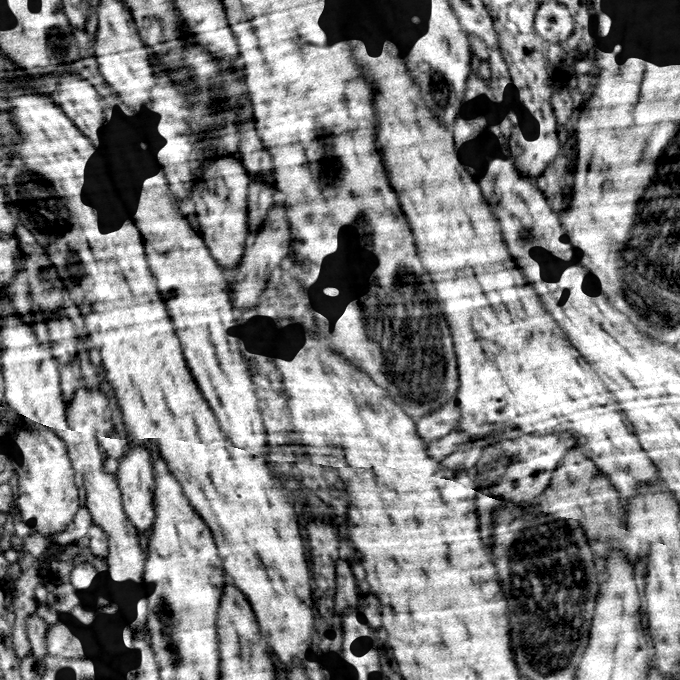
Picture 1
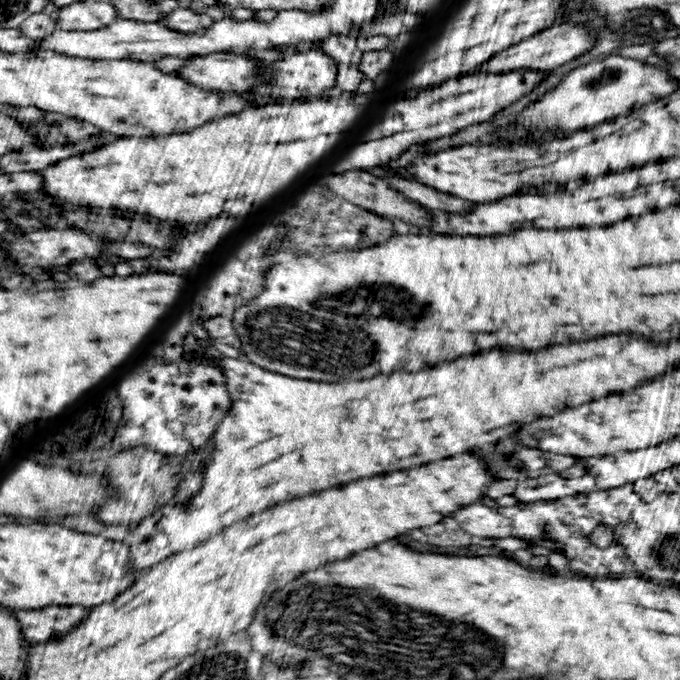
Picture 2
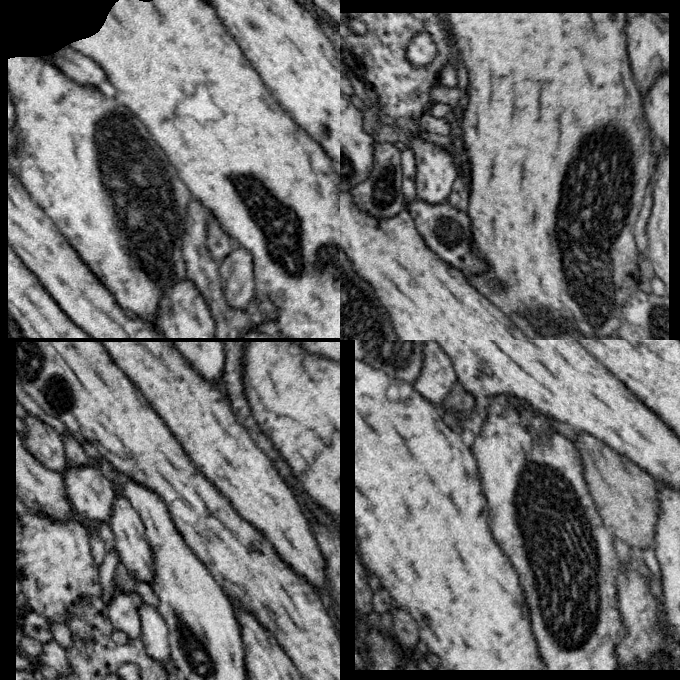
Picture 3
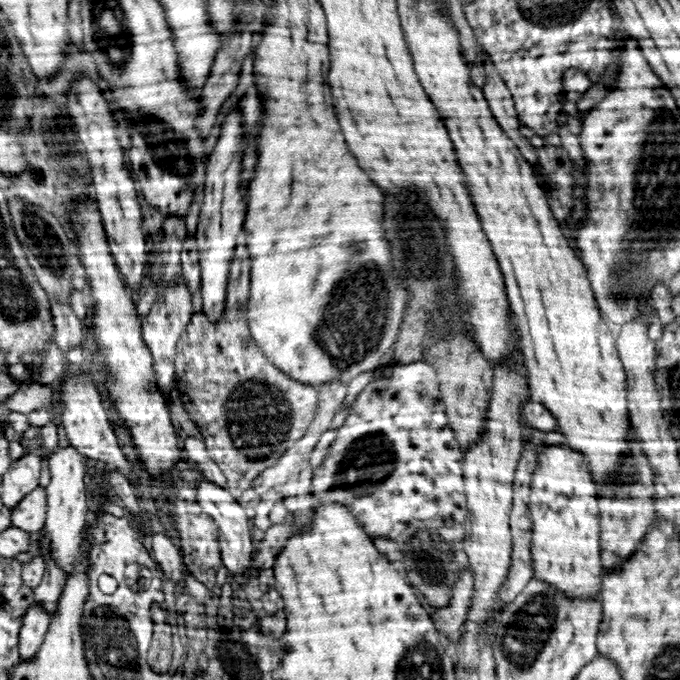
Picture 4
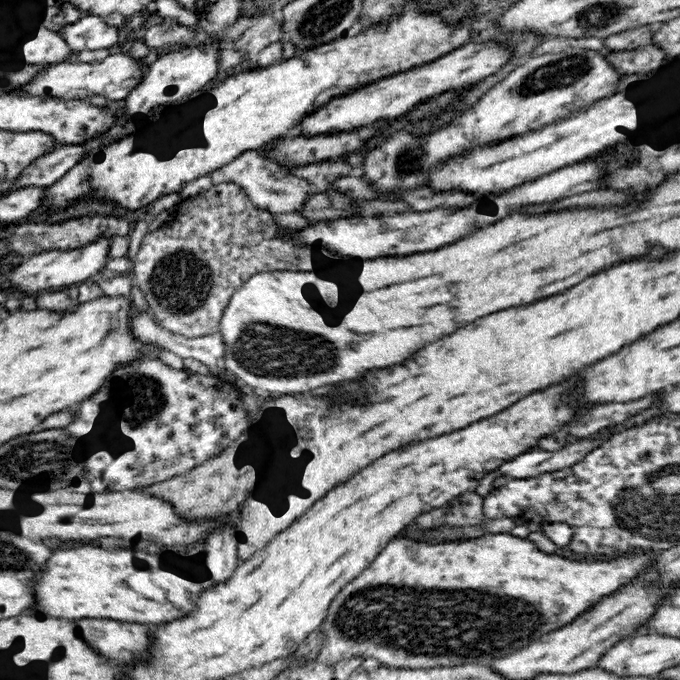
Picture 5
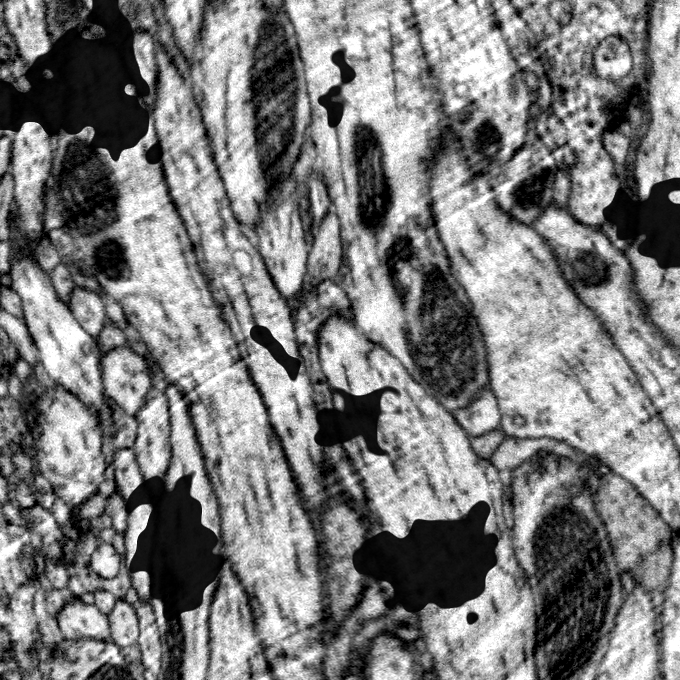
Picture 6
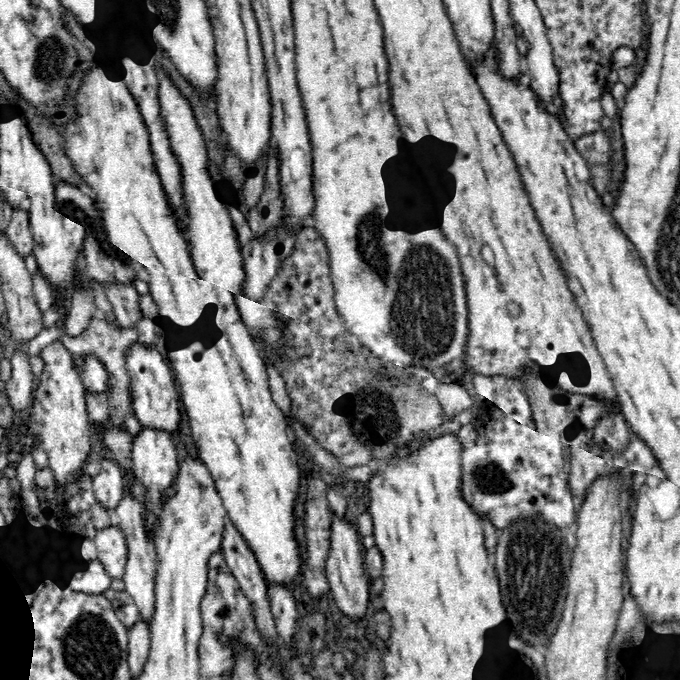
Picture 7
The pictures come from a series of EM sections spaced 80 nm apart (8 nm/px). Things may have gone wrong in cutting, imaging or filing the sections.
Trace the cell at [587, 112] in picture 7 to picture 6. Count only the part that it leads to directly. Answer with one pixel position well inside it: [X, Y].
[603, 5]

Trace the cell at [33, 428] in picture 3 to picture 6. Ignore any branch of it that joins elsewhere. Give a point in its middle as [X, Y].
[87, 308]

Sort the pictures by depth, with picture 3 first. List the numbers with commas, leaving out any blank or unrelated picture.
3, 6, 1, 2, 7, 5, 4

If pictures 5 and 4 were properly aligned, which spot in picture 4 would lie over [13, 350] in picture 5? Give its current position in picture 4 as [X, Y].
[310, 587]

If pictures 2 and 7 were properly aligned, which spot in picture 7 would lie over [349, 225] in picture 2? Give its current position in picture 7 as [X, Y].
[304, 261]

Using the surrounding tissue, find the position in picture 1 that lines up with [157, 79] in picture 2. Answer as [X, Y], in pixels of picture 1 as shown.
[161, 559]

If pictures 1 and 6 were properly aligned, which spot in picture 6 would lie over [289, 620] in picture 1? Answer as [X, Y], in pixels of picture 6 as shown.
[289, 624]

